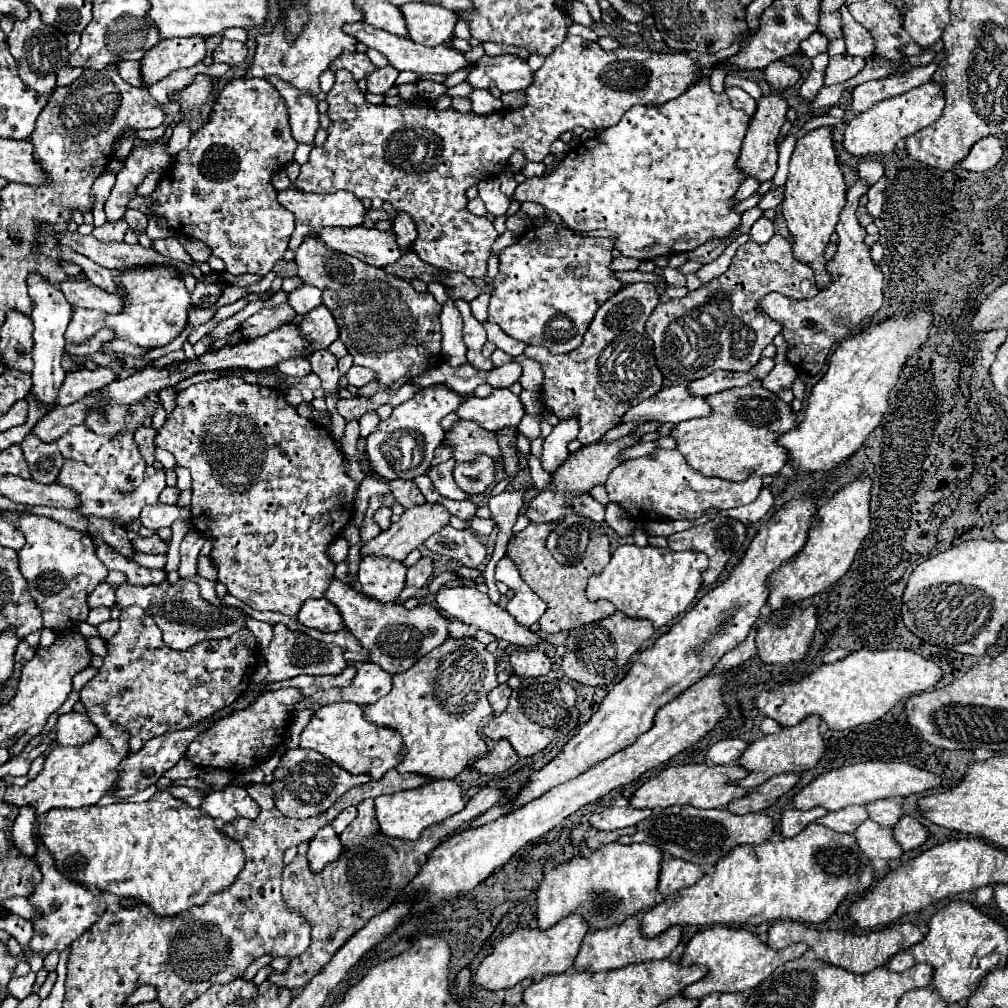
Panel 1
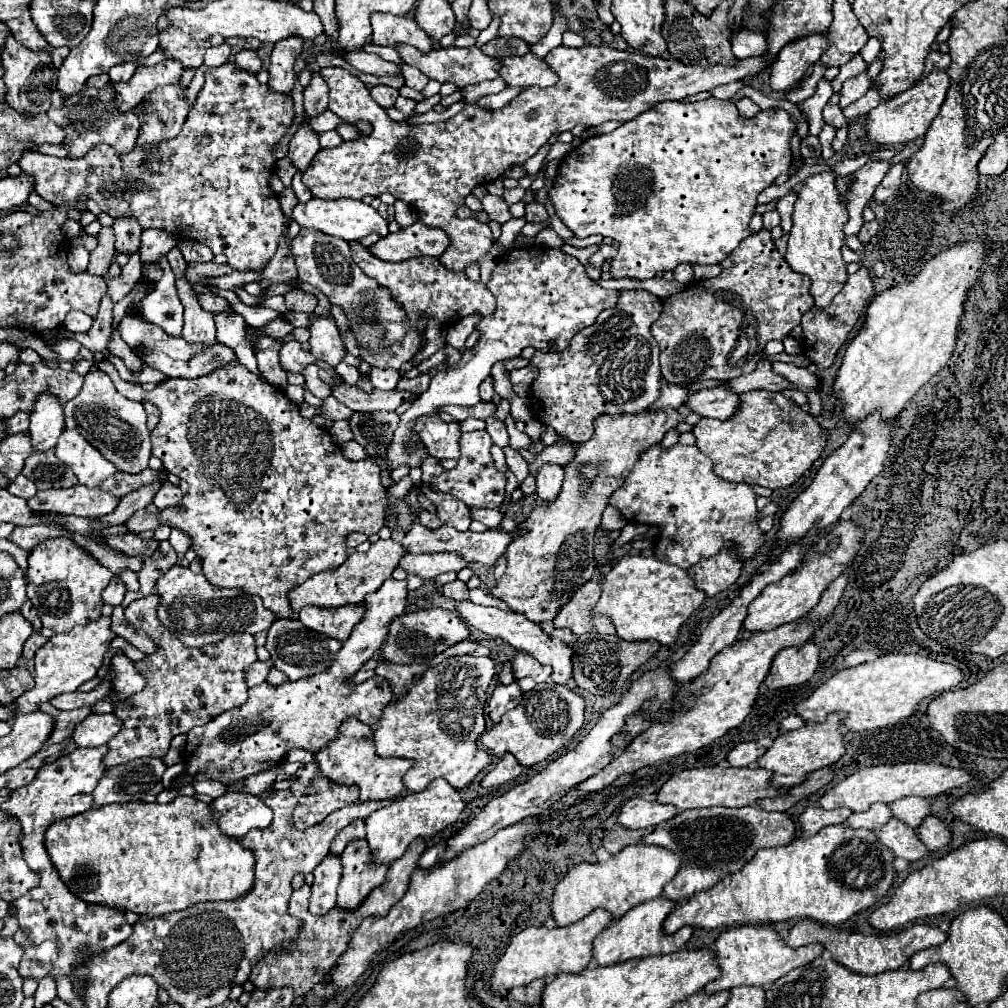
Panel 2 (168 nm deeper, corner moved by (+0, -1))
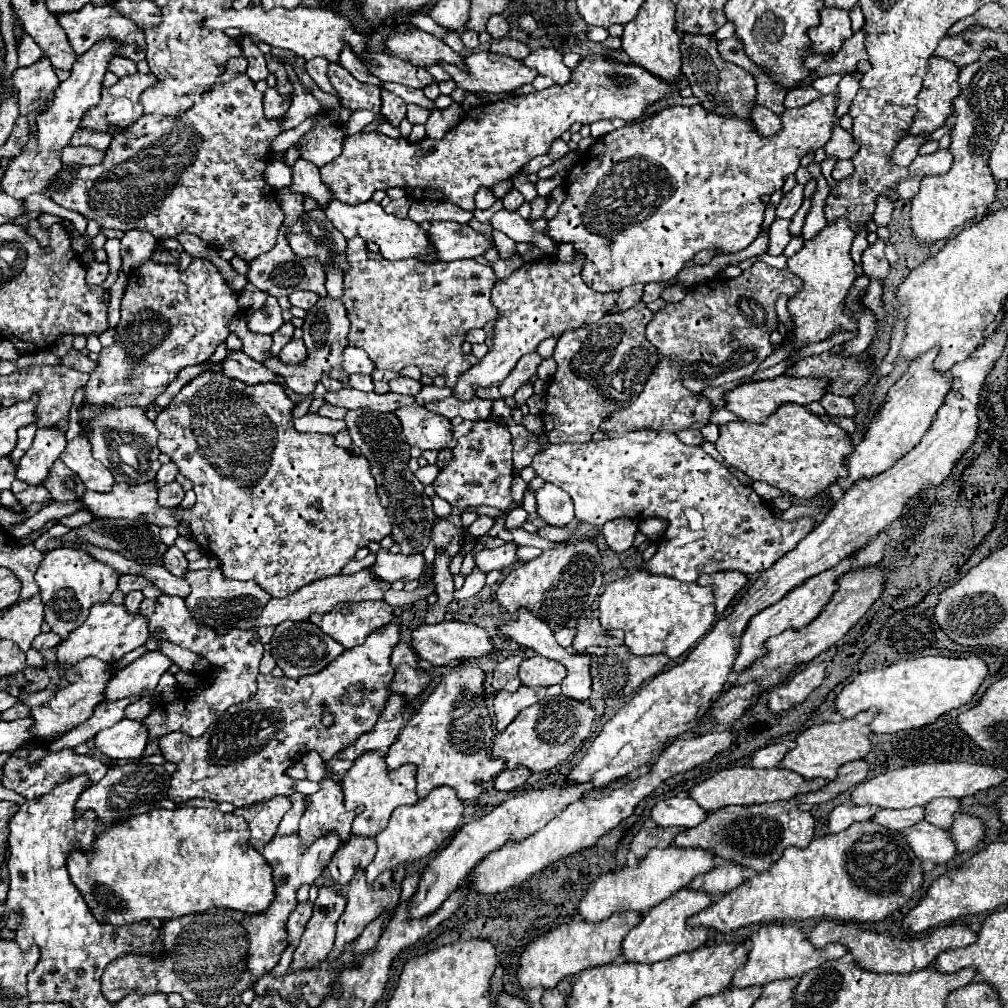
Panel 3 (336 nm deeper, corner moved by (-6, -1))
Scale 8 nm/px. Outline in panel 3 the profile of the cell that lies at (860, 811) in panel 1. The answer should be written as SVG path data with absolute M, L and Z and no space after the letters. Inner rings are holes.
M912 807L912 809L882 809L876 817L876 823L894 829L894 831L904 831L920 821L924 821L924 807Z

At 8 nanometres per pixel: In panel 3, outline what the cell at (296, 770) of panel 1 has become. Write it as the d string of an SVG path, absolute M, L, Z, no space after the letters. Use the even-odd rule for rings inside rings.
M332 779L320 781L322 789L312 795L312 805L304 811L300 821L300 845L308 849L318 837L334 831L340 837L340 845L348 843L352 819L356 811L344 809L342 787Z

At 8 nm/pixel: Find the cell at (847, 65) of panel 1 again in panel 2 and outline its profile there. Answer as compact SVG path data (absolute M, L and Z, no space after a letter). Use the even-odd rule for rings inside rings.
M856 53L848 63L844 63L844 65L840 67L840 73L838 73L838 75L836 75L836 79L832 81L834 91L838 93L838 91L842 89L842 83L844 83L846 79L852 79L852 77L856 77L858 73L864 73L864 71L866 71L866 67L868 67L868 63L862 59L862 55L860 55L860 53Z

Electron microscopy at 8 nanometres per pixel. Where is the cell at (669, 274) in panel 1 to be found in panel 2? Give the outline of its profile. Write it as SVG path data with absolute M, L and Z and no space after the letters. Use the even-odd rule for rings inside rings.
M682 263L682 265L678 265L678 267L674 269L674 279L680 281L680 283L684 283L684 285L692 279L692 275L694 275L694 273L692 273L692 265L690 265L690 263Z

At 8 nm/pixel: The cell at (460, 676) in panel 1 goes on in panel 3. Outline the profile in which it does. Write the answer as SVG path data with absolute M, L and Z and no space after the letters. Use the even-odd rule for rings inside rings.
M462 665L458 669L454 669L432 693L430 697L426 697L426 701L422 703L422 709L408 721L408 725L400 731L396 743L390 747L388 757L386 757L386 769L394 771L406 763L412 763L418 767L416 773L416 781L418 781L418 797L424 799L434 787L442 787L448 785L452 789L456 789L458 799L460 801L468 801L468 799L476 799L480 797L492 783L494 779L506 769L502 759L494 759L490 755L492 751L492 721L484 703L484 671L480 667L474 665Z

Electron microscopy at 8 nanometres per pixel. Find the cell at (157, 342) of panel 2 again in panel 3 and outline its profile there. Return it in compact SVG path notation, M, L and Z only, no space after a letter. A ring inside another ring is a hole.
M230 351L230 355L220 363L224 369L222 373L228 375L230 379L238 379L248 385L256 383L278 383L284 385L284 379L270 369L266 369L262 363L256 363L250 359L244 351Z

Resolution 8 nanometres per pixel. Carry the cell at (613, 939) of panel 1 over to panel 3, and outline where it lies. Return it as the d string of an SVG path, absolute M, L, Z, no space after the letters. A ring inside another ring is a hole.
M690 887L678 891L678 895L672 895L666 899L666 903L660 903L658 907L650 909L646 915L642 915L642 921L626 935L622 943L622 953L628 961L636 963L654 963L654 961L664 961L670 959L678 953L694 951L702 947L708 939L708 929L706 927L688 927L688 917L700 913L702 909L712 905L712 897L704 891L694 891Z

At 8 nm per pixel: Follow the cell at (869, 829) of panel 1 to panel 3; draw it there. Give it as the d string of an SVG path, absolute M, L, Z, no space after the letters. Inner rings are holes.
M928 821L918 823L918 827L910 827L910 831L906 831L906 839L920 861L948 863L956 855L956 845L950 839L950 833L930 825Z

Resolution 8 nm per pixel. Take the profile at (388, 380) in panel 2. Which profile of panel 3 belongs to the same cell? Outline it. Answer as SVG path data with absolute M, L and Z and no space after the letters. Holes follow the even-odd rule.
M398 377L398 379L390 381L390 389L394 393L404 393L404 395L416 397L420 393L420 389L422 389L422 383L414 381L414 379L408 379L408 377Z

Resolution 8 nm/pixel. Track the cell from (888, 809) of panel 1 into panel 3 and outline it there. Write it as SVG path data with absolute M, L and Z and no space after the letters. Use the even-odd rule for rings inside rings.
M936 799L934 803L928 803L926 807L926 821L934 823L936 827L950 829L954 823L954 815L960 813L962 801L960 799Z

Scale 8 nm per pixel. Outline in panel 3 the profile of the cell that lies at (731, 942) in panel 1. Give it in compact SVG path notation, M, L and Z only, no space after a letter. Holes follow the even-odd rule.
M770 923L760 927L752 935L752 949L748 953L748 963L740 967L732 979L732 987L750 987L750 985L766 985L776 979L792 979L802 977L810 969L820 967L826 961L840 959L844 953L848 953L848 947L842 943L826 945L824 949L816 949L806 933L802 933L796 925L784 925L784 923Z

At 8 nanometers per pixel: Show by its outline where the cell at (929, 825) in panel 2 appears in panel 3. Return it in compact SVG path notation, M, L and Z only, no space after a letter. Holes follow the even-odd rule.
M962 813L958 819L954 819L954 827L950 829L950 835L958 847L958 851L972 851L986 835L986 825L980 817Z

